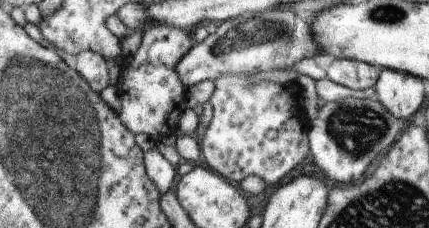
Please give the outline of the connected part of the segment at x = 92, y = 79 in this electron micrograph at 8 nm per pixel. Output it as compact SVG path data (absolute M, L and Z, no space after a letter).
M82 51L75 56L74 69L87 83L91 91L98 93L107 87L107 62L92 51Z

